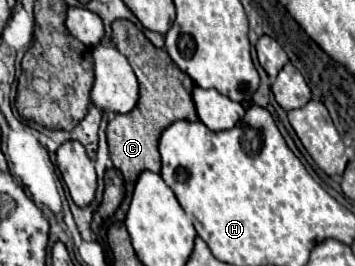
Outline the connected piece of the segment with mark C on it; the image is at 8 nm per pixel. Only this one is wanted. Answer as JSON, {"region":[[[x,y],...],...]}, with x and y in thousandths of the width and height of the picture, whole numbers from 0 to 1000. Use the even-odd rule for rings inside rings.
{"region":[[[321,75],[315,83],[315,158],[327,180],[361,218],[366,248],[377,256],[377,278],[394,316],[394,368],[377,414],[355,429],[327,429],[304,474],[299,474],[299,519],[304,519],[304,564],[321,624],[344,647],[355,714],[366,722],[377,707],[383,662],[400,639],[451,639],[451,579],[445,579],[445,519],[451,496],[496,459],[496,451],[558,451],[552,406],[541,383],[541,301],[524,293],[513,271],[490,256],[485,218],[468,203],[468,188],[434,180],[417,143],[366,83],[366,75]]]}

